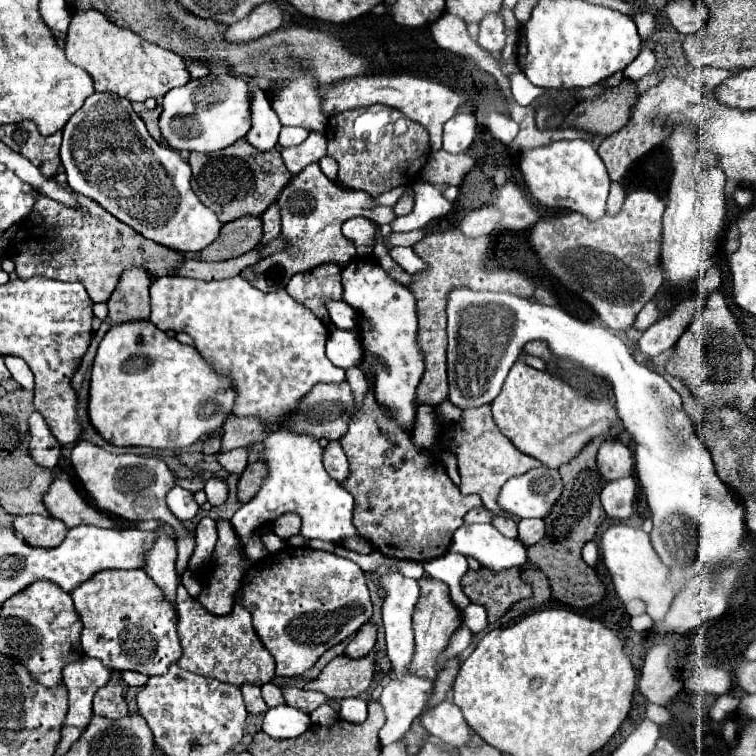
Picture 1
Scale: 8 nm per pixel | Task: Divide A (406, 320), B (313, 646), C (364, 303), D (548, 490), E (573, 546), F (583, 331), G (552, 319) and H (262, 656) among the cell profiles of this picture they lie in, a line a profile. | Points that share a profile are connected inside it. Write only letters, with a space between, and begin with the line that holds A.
A C
B
D
E
F G
H

